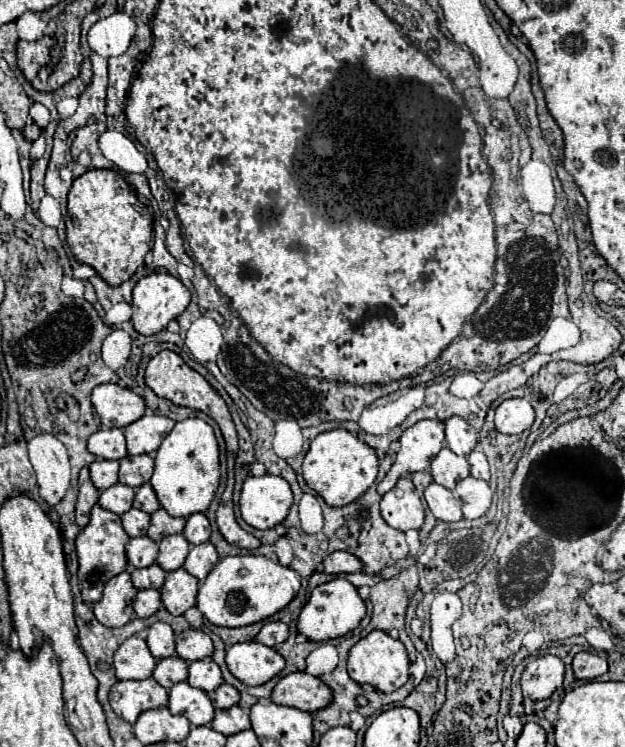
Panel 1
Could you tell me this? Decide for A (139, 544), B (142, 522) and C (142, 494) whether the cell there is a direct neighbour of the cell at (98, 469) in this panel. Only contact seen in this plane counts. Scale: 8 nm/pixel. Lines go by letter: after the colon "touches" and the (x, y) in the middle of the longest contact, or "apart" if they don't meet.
A: apart
B: apart
C: apart

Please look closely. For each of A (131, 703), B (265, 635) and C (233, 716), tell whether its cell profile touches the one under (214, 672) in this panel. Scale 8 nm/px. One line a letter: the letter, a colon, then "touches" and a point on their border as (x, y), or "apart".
A: apart
B: apart
C: apart

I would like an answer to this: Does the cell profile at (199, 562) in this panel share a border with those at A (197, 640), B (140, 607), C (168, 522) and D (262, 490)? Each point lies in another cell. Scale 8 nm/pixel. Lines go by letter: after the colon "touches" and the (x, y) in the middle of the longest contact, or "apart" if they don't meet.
A: apart
B: apart
C: apart
D: apart

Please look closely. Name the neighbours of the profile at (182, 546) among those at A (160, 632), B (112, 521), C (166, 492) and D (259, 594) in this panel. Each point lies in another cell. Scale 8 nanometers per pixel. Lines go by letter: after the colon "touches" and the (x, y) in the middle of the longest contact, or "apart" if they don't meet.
A: apart
B: apart
C: apart
D: apart

